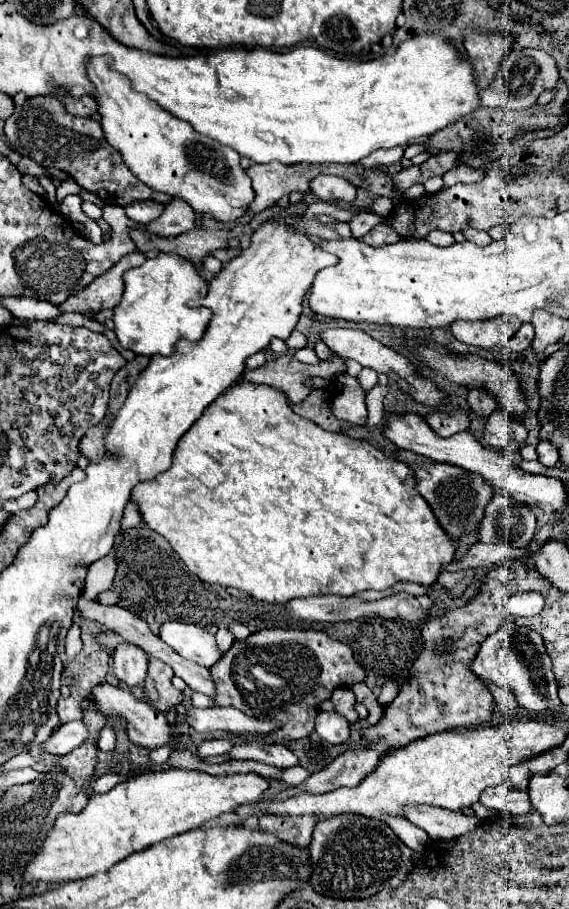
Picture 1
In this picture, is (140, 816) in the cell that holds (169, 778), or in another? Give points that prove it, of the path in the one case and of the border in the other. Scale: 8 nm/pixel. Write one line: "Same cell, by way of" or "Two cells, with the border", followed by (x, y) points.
Same cell, by way of (141, 810)

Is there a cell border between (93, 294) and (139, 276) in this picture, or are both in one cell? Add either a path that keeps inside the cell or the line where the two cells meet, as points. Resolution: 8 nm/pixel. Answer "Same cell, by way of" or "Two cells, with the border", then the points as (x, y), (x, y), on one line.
Two cells, with the border (114, 310), (120, 304), (124, 294), (124, 273), (128, 272), (128, 269), (143, 265), (147, 259)

